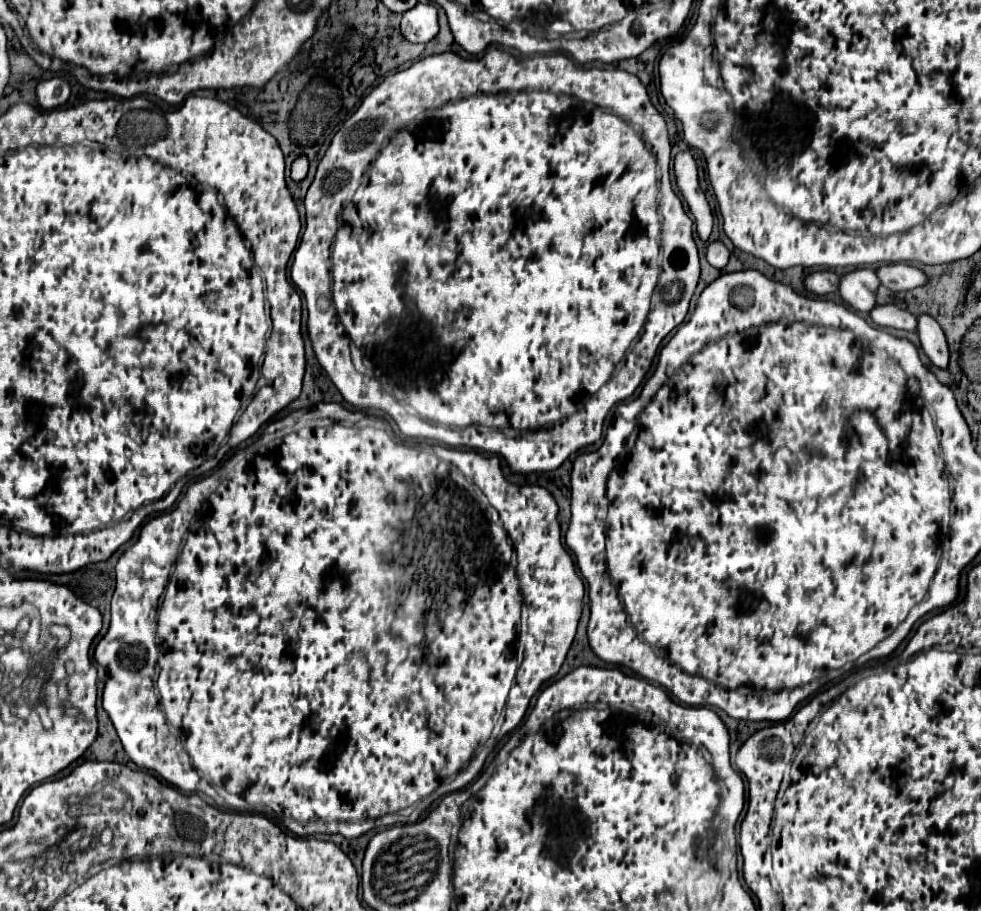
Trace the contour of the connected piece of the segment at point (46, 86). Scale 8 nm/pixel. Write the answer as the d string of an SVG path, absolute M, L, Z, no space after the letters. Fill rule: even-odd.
M52 77L48 81L38 83L36 87L36 95L38 95L38 103L44 109L56 109L60 105L64 105L70 97L70 83L62 77Z

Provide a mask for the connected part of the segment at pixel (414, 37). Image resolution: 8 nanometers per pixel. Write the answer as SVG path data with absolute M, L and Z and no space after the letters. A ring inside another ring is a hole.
M418 3L404 13L400 29L410 43L428 43L438 33L438 9L432 3Z

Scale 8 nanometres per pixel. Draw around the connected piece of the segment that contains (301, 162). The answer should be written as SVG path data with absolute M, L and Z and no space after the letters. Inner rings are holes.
M302 155L292 163L290 177L292 177L292 181L302 181L306 177L306 173L308 173L308 159Z

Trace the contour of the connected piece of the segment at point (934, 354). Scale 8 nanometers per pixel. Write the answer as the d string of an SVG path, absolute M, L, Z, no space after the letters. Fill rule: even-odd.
M918 315L918 337L930 361L940 369L948 369L950 351L948 351L944 331L930 315Z

